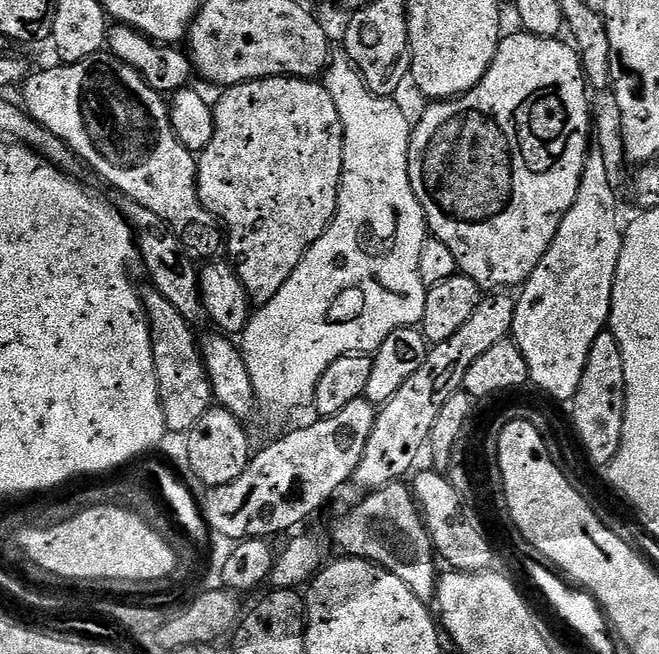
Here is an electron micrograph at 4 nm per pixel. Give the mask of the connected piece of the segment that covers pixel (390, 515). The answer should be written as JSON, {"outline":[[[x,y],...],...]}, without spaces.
{"outline":[[[397,482],[388,484],[385,488],[378,488],[367,493],[368,496],[361,504],[356,504],[336,524],[332,532],[332,540],[341,548],[343,555],[357,560],[369,560],[379,568],[385,568],[390,574],[402,578],[418,598],[428,602],[436,595],[436,582],[438,571],[438,557],[435,548],[432,547],[432,539],[428,537],[428,531],[424,525],[424,517],[420,515],[420,509],[416,506],[416,500],[412,497],[411,487],[407,483]]]}

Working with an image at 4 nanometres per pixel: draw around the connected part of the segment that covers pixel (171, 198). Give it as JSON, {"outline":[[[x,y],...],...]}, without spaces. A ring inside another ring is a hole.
{"outline":[[[97,54],[86,58],[77,64],[60,64],[56,68],[48,68],[45,72],[33,71],[28,79],[22,85],[24,91],[24,100],[22,99],[22,107],[29,116],[33,116],[38,123],[44,128],[50,130],[56,136],[62,138],[68,144],[68,147],[76,153],[81,161],[84,160],[105,180],[108,184],[113,184],[121,193],[121,197],[138,202],[142,206],[146,206],[146,210],[154,210],[154,214],[158,214],[158,218],[162,218],[167,222],[173,230],[176,231],[178,239],[184,243],[188,253],[197,261],[208,262],[213,258],[219,257],[226,248],[226,236],[222,231],[221,225],[218,223],[215,216],[204,208],[204,203],[200,201],[198,194],[198,182],[196,181],[196,166],[198,163],[197,157],[186,146],[182,146],[182,142],[178,142],[178,138],[172,129],[172,119],[168,113],[170,107],[169,101],[165,99],[161,93],[156,92],[142,78],[142,74],[138,74],[138,70],[134,70],[126,62],[122,62],[118,57],[111,54]]]}

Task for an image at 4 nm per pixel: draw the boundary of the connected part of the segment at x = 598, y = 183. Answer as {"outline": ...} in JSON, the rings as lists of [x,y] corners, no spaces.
{"outline":[[[592,146],[589,147],[588,157],[584,163],[582,182],[578,186],[578,198],[574,198],[574,206],[570,206],[570,210],[566,210],[566,214],[558,226],[558,234],[554,234],[554,242],[550,242],[550,250],[546,250],[542,262],[538,262],[538,266],[534,270],[534,274],[530,274],[530,278],[519,289],[516,296],[514,322],[512,323],[512,331],[510,333],[511,339],[516,341],[518,350],[522,350],[522,358],[526,358],[529,381],[533,385],[536,383],[546,395],[553,396],[556,400],[571,402],[574,398],[574,394],[578,390],[578,382],[582,382],[582,370],[586,370],[586,358],[590,358],[590,346],[594,346],[594,338],[598,338],[598,334],[609,327],[612,314],[614,278],[618,270],[618,258],[622,254],[623,245],[624,232],[622,231],[622,224],[620,228],[620,212],[616,209],[616,188],[612,185],[612,172],[608,169],[608,156],[602,149]]]}

